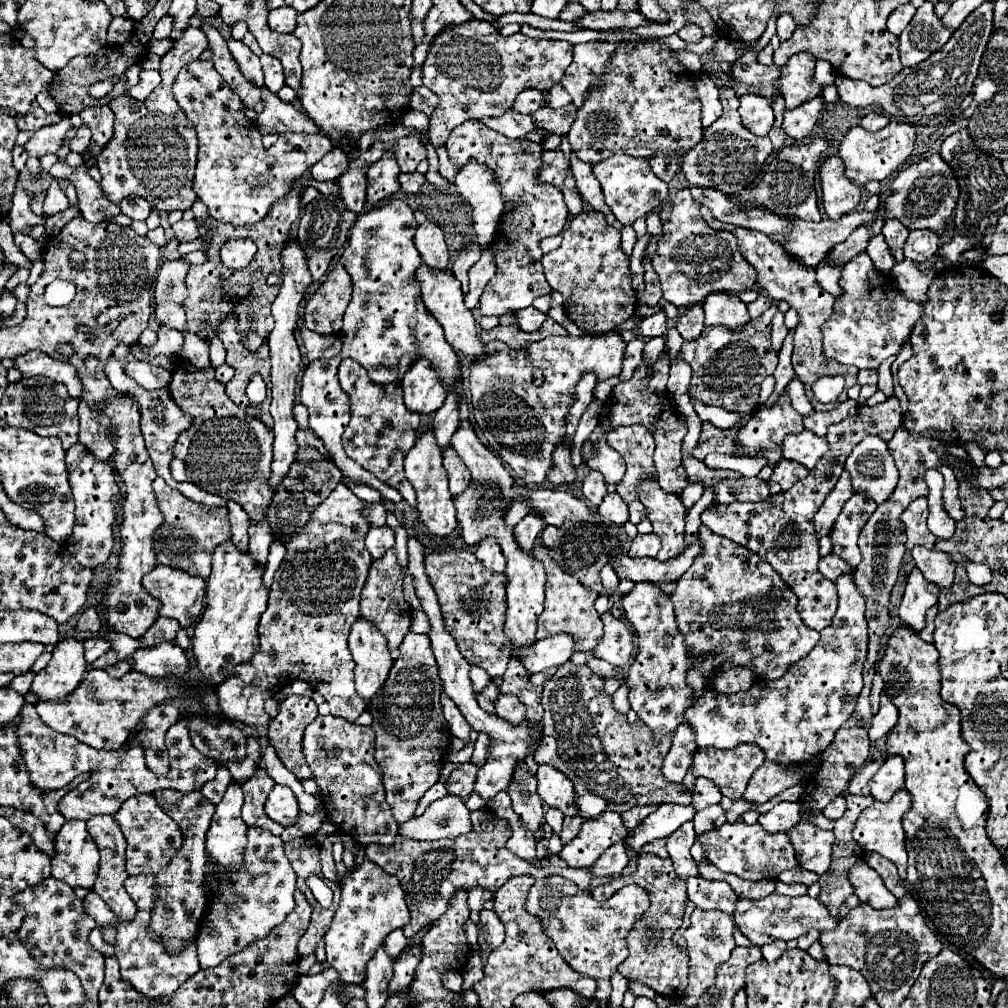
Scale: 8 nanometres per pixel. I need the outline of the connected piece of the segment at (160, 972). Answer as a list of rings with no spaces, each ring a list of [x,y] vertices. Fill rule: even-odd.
[[[136,875],[136,877],[128,877],[126,879],[126,891],[132,899],[136,899],[136,919],[130,923],[118,923],[114,913],[108,909],[108,905],[100,899],[100,895],[96,895],[94,891],[90,891],[86,895],[84,903],[84,911],[94,917],[96,927],[90,933],[90,943],[102,951],[102,955],[114,955],[120,961],[120,973],[122,977],[144,997],[162,997],[162,995],[170,995],[174,993],[188,977],[192,977],[200,965],[198,965],[198,957],[196,957],[196,945],[188,945],[182,953],[178,955],[168,955],[164,951],[164,947],[160,945],[160,939],[156,935],[152,935],[148,931],[148,921],[150,921],[150,911],[154,907],[154,897],[156,897],[156,881],[154,875]],[[106,925],[118,925],[116,927],[116,943],[106,943],[102,939],[102,931]]]

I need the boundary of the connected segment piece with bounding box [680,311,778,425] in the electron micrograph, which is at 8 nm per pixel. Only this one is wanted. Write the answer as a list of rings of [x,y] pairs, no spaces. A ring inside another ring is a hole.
[[[766,311],[760,317],[760,329],[754,329],[754,319],[746,329],[730,331],[726,327],[704,327],[702,335],[694,341],[684,341],[682,359],[692,367],[692,383],[688,393],[706,405],[720,405],[726,411],[738,413],[742,417],[740,425],[744,425],[758,411],[758,395],[760,383],[764,377],[774,373],[778,355],[770,345],[770,319],[774,311]]]

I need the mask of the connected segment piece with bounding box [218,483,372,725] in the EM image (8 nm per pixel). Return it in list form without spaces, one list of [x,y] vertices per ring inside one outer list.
[[[340,483],[322,505],[310,515],[310,523],[290,541],[284,561],[274,575],[274,583],[270,587],[268,609],[262,613],[258,633],[260,633],[260,649],[252,661],[234,667],[234,673],[228,681],[218,687],[218,697],[222,697],[220,707],[230,723],[244,725],[266,725],[270,721],[264,711],[264,701],[274,697],[284,685],[294,679],[302,679],[310,683],[330,705],[334,717],[342,717],[346,721],[356,721],[358,715],[366,709],[366,703],[354,691],[354,659],[348,649],[348,633],[354,621],[360,617],[360,591],[366,583],[368,569],[372,563],[372,555],[364,547],[364,535],[370,529],[370,523],[364,515],[366,503],[358,499],[344,483]]]

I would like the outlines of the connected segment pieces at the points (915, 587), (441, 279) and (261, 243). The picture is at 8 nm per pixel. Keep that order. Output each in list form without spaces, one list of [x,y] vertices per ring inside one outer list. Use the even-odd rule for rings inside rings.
[[[914,567],[912,573],[908,575],[906,591],[898,611],[902,623],[912,627],[914,631],[922,631],[926,611],[938,601],[938,591],[940,589],[936,585],[930,585],[930,581],[922,577],[920,569]]]
[[[422,265],[418,269],[418,273],[416,273],[416,279],[422,283],[422,301],[424,301],[426,309],[442,325],[446,341],[456,351],[462,351],[462,355],[468,361],[472,361],[472,363],[480,361],[482,357],[486,357],[486,345],[478,337],[474,315],[470,313],[470,309],[466,309],[466,305],[464,305],[464,293],[460,289],[460,281],[452,275],[452,271],[434,271],[434,269],[428,269],[428,265]]]
[[[294,185],[292,191],[284,197],[284,201],[276,201],[272,205],[268,217],[262,219],[256,225],[234,227],[234,225],[226,225],[226,223],[220,223],[220,221],[212,223],[210,217],[204,217],[202,221],[198,221],[198,227],[206,227],[208,233],[210,233],[210,243],[208,243],[208,249],[206,249],[208,259],[202,265],[192,265],[188,269],[188,275],[186,275],[188,297],[184,301],[184,311],[186,311],[186,327],[184,329],[192,331],[194,335],[200,335],[206,341],[212,339],[212,337],[220,337],[220,341],[224,343],[224,349],[228,353],[226,363],[232,365],[235,370],[233,380],[226,385],[226,393],[230,395],[230,399],[234,403],[240,405],[242,411],[250,413],[252,417],[258,417],[270,429],[273,429],[274,426],[273,418],[270,417],[270,411],[268,411],[272,400],[270,349],[268,343],[264,343],[259,351],[252,352],[250,349],[246,349],[246,345],[242,345],[242,337],[244,337],[244,333],[254,329],[266,341],[266,337],[274,327],[274,319],[270,315],[270,305],[276,299],[278,285],[268,285],[266,279],[268,279],[270,273],[280,273],[280,251],[284,247],[284,241],[288,239],[290,225],[300,217],[298,193],[300,193],[300,187]],[[236,237],[254,239],[254,243],[258,245],[258,253],[256,253],[254,261],[246,269],[226,269],[226,265],[222,265],[222,263],[212,263],[212,253],[218,253],[218,249],[222,247],[222,243],[226,239],[236,239]],[[254,373],[260,373],[266,381],[267,397],[266,401],[260,403],[260,405],[250,403],[246,393],[244,393],[244,389],[246,389],[246,385],[248,385],[248,381]]]

